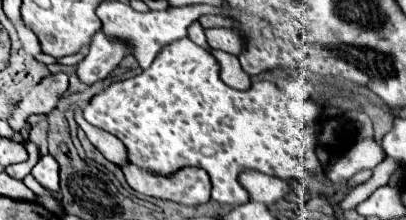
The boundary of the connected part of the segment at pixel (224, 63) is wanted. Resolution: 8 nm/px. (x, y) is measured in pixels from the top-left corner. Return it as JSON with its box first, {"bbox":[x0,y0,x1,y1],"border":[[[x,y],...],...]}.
{"bbox":[210,49,251,90],"border":[[[215,49],[210,50],[210,53],[215,56],[215,60],[219,62],[221,80],[223,80],[223,82],[227,82],[229,86],[239,88],[239,90],[251,86],[251,80],[249,80],[249,76],[243,72],[243,68],[241,68],[237,56],[233,56],[233,54],[225,54],[225,52]]]}

